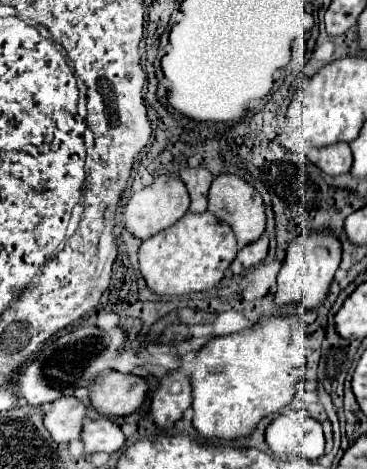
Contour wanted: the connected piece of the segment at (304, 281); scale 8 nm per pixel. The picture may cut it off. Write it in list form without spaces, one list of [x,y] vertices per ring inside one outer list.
[[[305,233],[299,235],[287,249],[283,267],[277,275],[277,289],[273,293],[275,305],[291,305],[305,301],[305,309],[317,309],[327,299],[333,275],[341,263],[341,243],[331,233]]]

